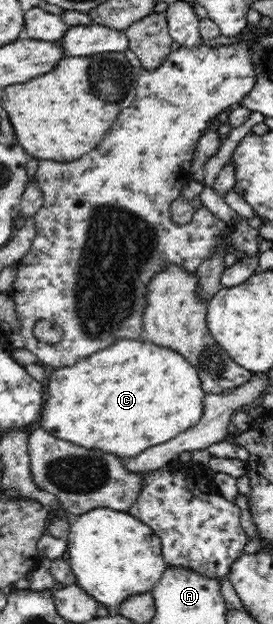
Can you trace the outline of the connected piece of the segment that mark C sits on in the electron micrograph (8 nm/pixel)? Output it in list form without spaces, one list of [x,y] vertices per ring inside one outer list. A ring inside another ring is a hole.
[[[121,338],[73,366],[59,367],[44,383],[46,396],[38,424],[45,432],[123,460],[195,426],[206,395],[195,367],[184,356],[144,338]]]

